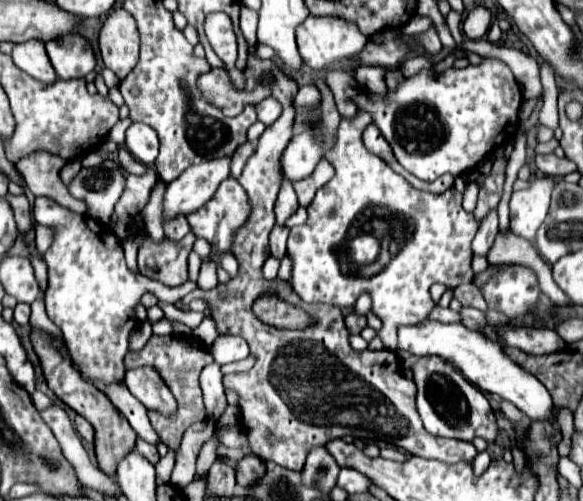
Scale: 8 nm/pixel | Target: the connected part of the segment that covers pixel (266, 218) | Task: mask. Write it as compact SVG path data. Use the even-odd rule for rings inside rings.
M270 126L264 130L264 136L258 140L258 150L252 154L248 164L244 166L238 182L246 188L250 202L252 202L252 214L250 220L242 226L242 232L238 232L238 240L234 240L232 254L240 262L240 272L234 280L228 284L218 284L214 290L204 292L200 288L192 290L190 294L184 296L184 305L188 305L194 298L204 298L206 302L212 304L214 314L212 318L216 320L218 332L220 334L238 334L242 336L248 346L250 346L250 356L256 358L256 364L248 372L238 372L238 374L228 374L224 376L224 386L234 388L240 396L240 412L242 412L242 428L246 430L246 438L250 444L250 450L262 458L264 462L272 460L288 470L302 472L304 468L304 458L312 446L326 444L326 440L332 438L344 438L344 436L356 436L356 438L372 438L372 440L384 440L392 442L406 452L422 458L434 458L442 462L460 462L460 460L474 460L478 454L472 442L462 442L462 440L448 440L448 438L436 438L424 432L420 414L416 410L416 384L408 380L400 370L402 364L392 350L380 350L380 352L356 352L352 350L348 342L348 330L344 326L344 318L340 308L326 308L326 304L302 304L298 296L294 296L294 290L290 288L290 282L282 280L264 280L262 276L262 264L270 256L268 250L268 236L274 228L274 202L280 190L278 184L278 156L282 152L270 152ZM264 294L274 294L282 298L284 302L298 302L304 312L308 312L314 318L314 324L304 328L304 330L284 330L276 326L268 326L262 322L254 312L252 306L254 302L264 296Z

